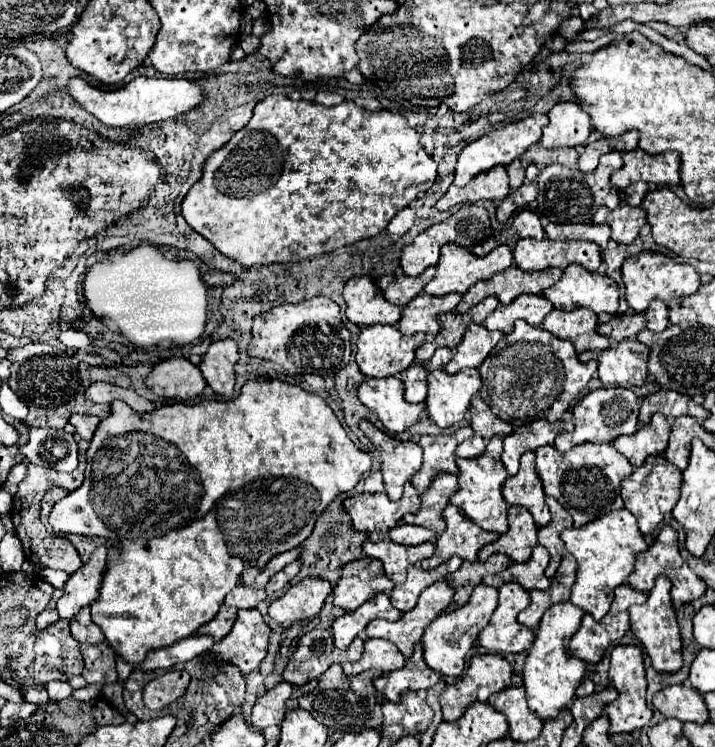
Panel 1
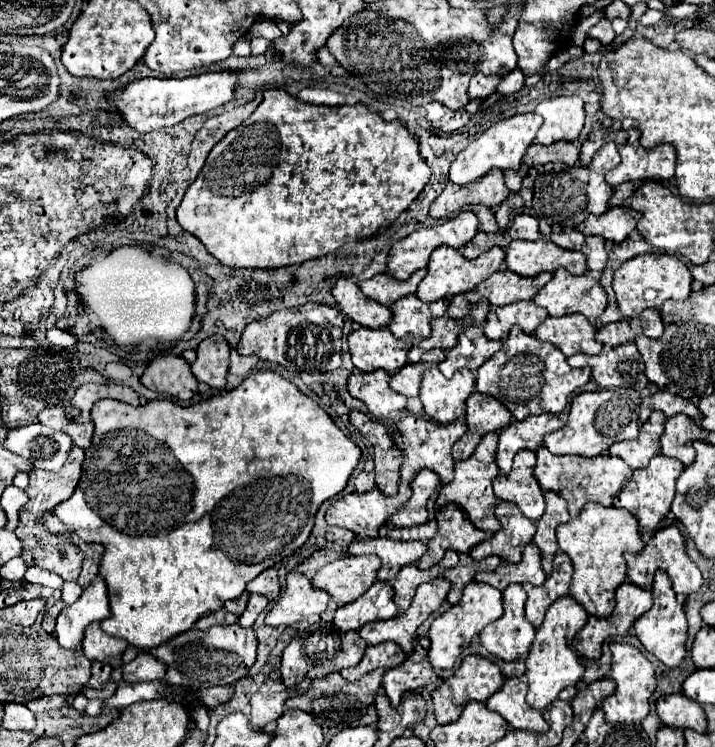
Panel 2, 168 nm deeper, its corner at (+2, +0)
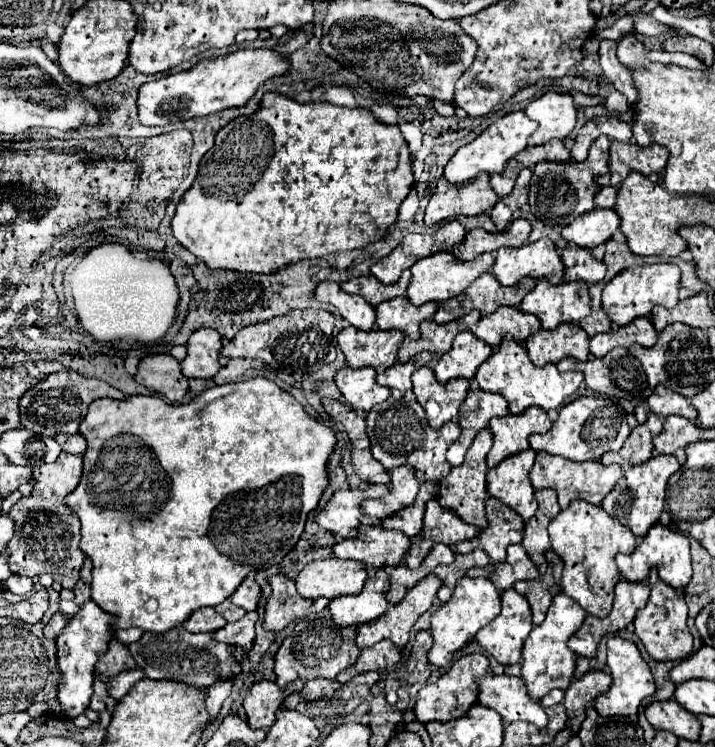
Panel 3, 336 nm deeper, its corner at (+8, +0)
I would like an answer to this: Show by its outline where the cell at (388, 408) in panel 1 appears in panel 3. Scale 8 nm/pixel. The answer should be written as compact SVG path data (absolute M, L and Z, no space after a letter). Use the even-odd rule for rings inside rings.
M344 366L334 380L344 402L358 412L368 412L390 396L390 388L376 384L376 370L370 368L354 370Z

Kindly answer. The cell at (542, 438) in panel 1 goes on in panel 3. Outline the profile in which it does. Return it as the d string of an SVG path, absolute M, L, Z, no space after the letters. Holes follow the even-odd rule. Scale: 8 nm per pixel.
M532 406L518 416L508 414L506 418L492 418L490 430L494 434L494 444L488 452L488 468L494 468L504 458L530 448L528 436L546 434L550 428L552 420L548 418L546 410L538 406Z

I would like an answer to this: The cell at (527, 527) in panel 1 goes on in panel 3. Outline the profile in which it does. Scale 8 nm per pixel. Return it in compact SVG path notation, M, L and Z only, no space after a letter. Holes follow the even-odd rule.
M496 498L486 500L486 518L488 526L478 534L478 538L456 544L456 550L460 554L470 554L472 550L482 548L494 562L504 562L506 548L522 542L524 520Z

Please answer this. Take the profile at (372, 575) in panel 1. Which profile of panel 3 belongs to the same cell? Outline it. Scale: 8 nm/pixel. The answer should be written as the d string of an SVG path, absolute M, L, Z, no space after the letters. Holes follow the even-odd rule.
M336 556L310 562L298 576L296 588L304 598L326 596L330 600L358 594L366 582L366 568L362 562L340 560Z

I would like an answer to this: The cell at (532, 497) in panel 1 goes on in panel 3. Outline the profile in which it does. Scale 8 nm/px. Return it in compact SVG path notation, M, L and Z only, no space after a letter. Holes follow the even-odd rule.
M532 448L504 458L496 468L488 470L488 494L514 508L524 520L532 518L538 510L534 488L528 472L534 464L536 452Z

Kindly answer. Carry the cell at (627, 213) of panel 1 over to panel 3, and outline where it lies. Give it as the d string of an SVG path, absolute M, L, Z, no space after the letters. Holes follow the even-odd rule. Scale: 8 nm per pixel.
M590 210L576 218L570 226L562 228L562 238L582 248L594 248L606 242L614 230L620 228L620 218L614 210Z

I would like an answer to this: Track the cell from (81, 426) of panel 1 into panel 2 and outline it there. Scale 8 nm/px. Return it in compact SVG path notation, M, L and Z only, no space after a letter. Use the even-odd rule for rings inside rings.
M88 422L88 424L68 424L64 426L64 432L72 438L74 446L78 448L88 448L92 444L92 432L94 432L94 424Z

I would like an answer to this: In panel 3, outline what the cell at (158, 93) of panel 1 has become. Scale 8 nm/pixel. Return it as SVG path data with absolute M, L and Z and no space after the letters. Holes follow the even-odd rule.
M246 48L246 50L236 50L222 58L202 60L200 64L196 64L186 72L172 74L140 86L138 100L136 100L138 120L144 126L172 126L188 118L244 106L264 80L272 76L280 76L286 70L288 70L288 62L280 54L264 48L260 50Z

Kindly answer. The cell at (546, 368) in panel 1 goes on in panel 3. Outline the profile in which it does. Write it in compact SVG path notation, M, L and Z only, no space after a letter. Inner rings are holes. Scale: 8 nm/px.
M504 336L498 350L494 350L494 354L486 362L480 364L474 380L478 382L482 390L502 394L508 400L508 408L512 414L522 414L530 406L540 406L546 412L556 410L558 406L566 402L570 394L574 394L580 388L580 384L584 382L584 374L582 372L560 372L554 364L536 366L528 358L528 352L522 342L516 344L514 338Z

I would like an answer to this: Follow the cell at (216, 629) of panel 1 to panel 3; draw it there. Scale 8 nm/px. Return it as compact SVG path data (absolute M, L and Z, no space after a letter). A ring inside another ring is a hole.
M214 608L196 610L186 622L184 628L190 632L216 632L218 628L226 626L226 620Z

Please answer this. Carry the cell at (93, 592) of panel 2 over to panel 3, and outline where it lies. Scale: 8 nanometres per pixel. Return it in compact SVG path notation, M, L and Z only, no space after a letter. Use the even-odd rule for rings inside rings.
M88 600L80 606L80 610L68 618L66 628L58 634L56 646L58 646L58 666L60 666L60 684L58 684L58 700L62 704L62 712L68 718L76 718L88 708L90 694L92 694L92 674L94 664L98 662L98 656L106 650L108 640L112 636L110 622L114 620L112 614L104 612L96 602Z

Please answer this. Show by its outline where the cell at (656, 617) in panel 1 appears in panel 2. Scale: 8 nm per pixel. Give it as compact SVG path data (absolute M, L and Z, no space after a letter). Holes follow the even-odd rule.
M664 570L656 572L652 594L654 594L654 606L634 622L634 634L644 644L644 648L650 654L654 654L662 664L676 668L682 662L682 658L686 656L688 622L686 622L684 606L676 600L676 592L672 590L672 582Z

